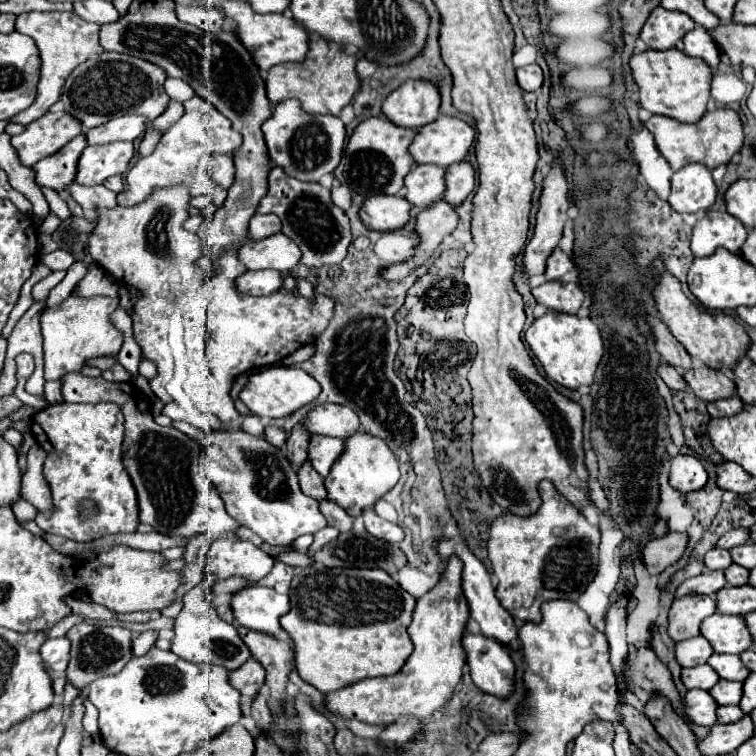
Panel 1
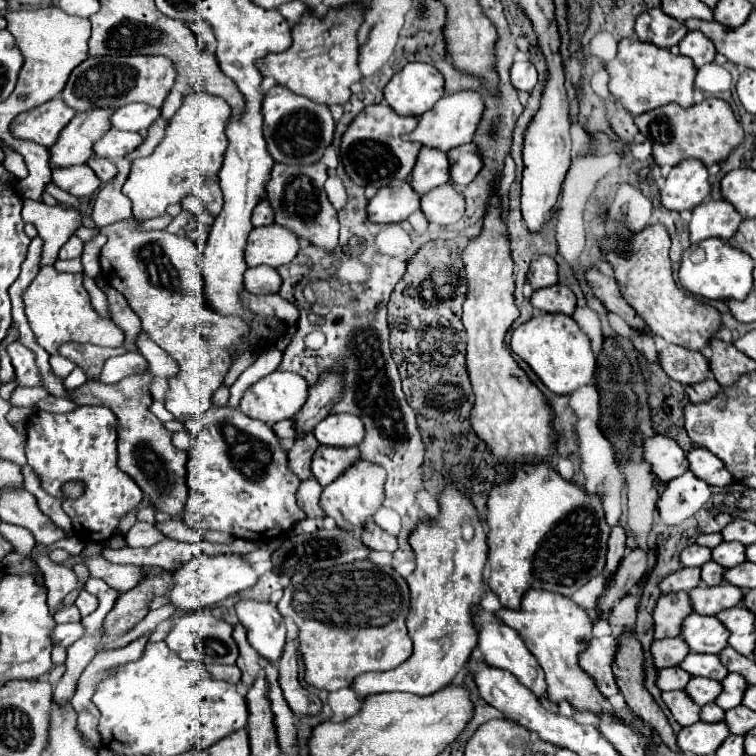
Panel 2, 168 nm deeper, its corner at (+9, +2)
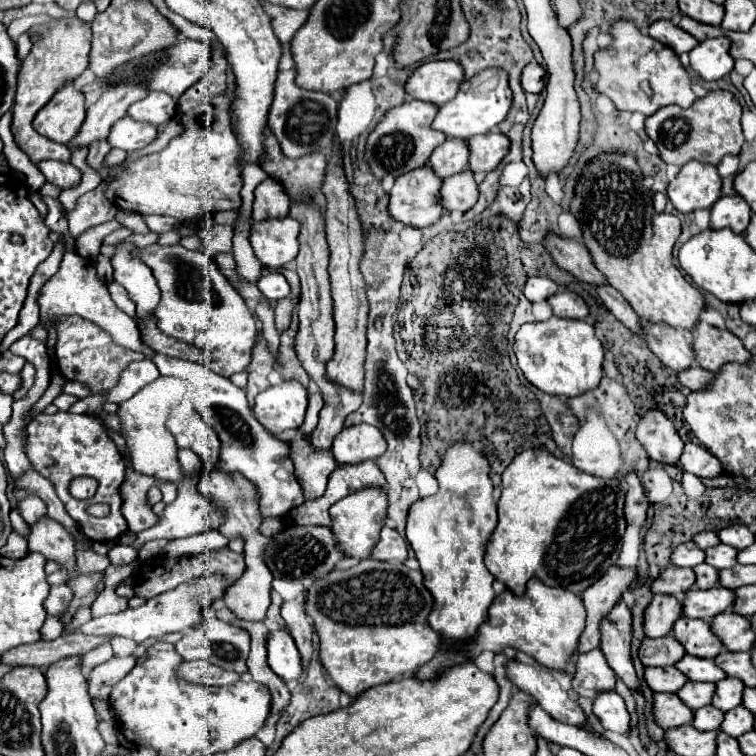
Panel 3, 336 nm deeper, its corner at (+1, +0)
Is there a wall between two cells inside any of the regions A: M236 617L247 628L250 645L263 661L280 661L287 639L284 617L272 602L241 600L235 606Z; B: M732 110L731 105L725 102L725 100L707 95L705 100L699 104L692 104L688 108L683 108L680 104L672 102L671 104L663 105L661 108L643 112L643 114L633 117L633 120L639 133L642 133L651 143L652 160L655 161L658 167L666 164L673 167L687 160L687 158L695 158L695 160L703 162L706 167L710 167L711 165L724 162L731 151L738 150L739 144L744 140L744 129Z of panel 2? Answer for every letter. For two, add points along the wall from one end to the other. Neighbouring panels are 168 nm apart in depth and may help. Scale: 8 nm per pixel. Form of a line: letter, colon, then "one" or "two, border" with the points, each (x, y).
A: one
B: one

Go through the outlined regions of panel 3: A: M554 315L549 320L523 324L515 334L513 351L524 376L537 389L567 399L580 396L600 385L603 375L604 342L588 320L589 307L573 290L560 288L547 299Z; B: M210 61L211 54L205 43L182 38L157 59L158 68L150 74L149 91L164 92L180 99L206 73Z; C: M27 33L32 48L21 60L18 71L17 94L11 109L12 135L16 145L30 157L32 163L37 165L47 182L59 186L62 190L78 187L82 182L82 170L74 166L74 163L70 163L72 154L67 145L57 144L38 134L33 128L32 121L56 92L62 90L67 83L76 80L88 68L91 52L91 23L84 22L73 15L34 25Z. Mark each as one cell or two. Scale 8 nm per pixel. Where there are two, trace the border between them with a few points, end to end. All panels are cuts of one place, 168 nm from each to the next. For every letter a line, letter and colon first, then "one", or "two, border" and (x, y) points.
A: two, border (553, 315), (564, 318), (584, 318), (587, 320)
B: one
C: two, border (69, 161), (43, 159), (37, 165)

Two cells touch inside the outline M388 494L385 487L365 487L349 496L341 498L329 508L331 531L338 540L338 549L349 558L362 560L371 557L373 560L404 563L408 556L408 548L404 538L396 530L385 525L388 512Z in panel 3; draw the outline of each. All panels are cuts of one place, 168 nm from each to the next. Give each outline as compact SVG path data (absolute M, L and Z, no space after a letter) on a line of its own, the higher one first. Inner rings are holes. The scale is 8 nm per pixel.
M365 487L341 498L329 508L331 531L338 540L338 549L349 558L362 560L371 557L374 545L380 541L380 532L388 512L388 494L385 487Z
M382 527L380 541L374 545L371 558L383 562L404 563L408 556L408 548L400 535L396 530Z

